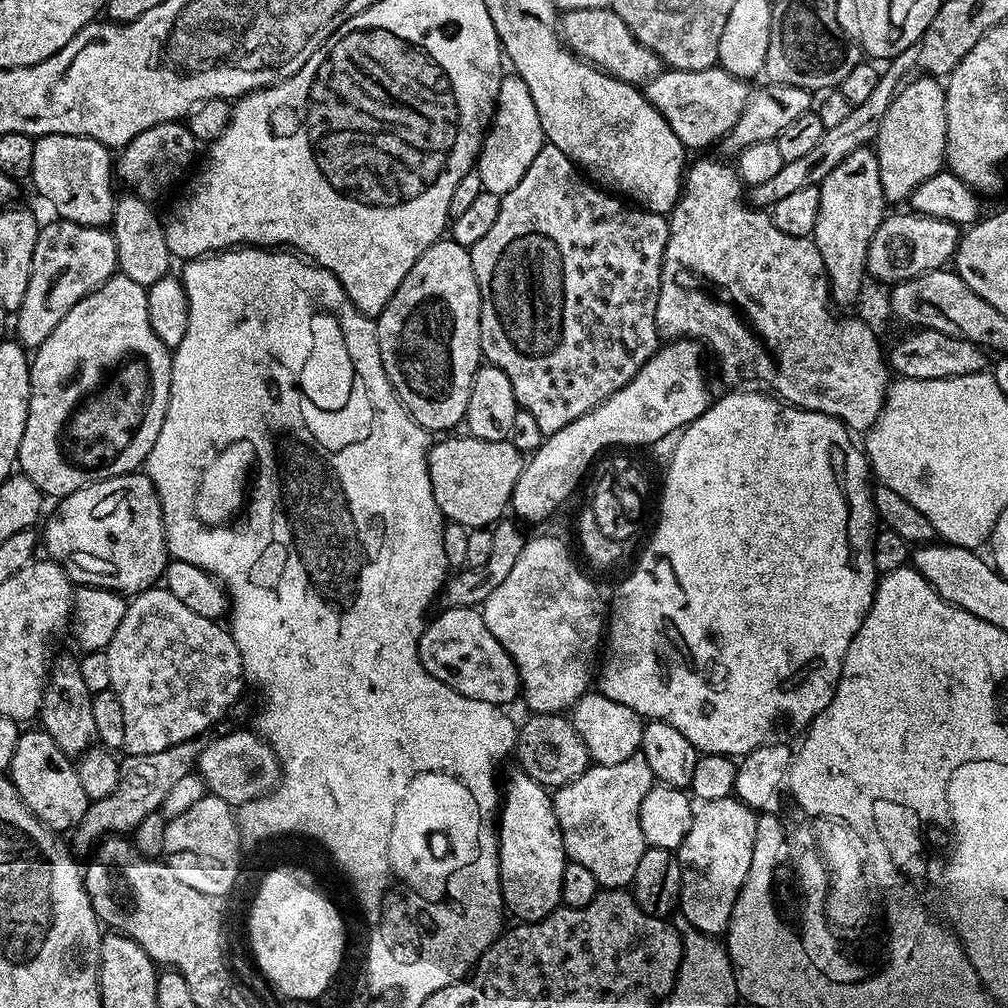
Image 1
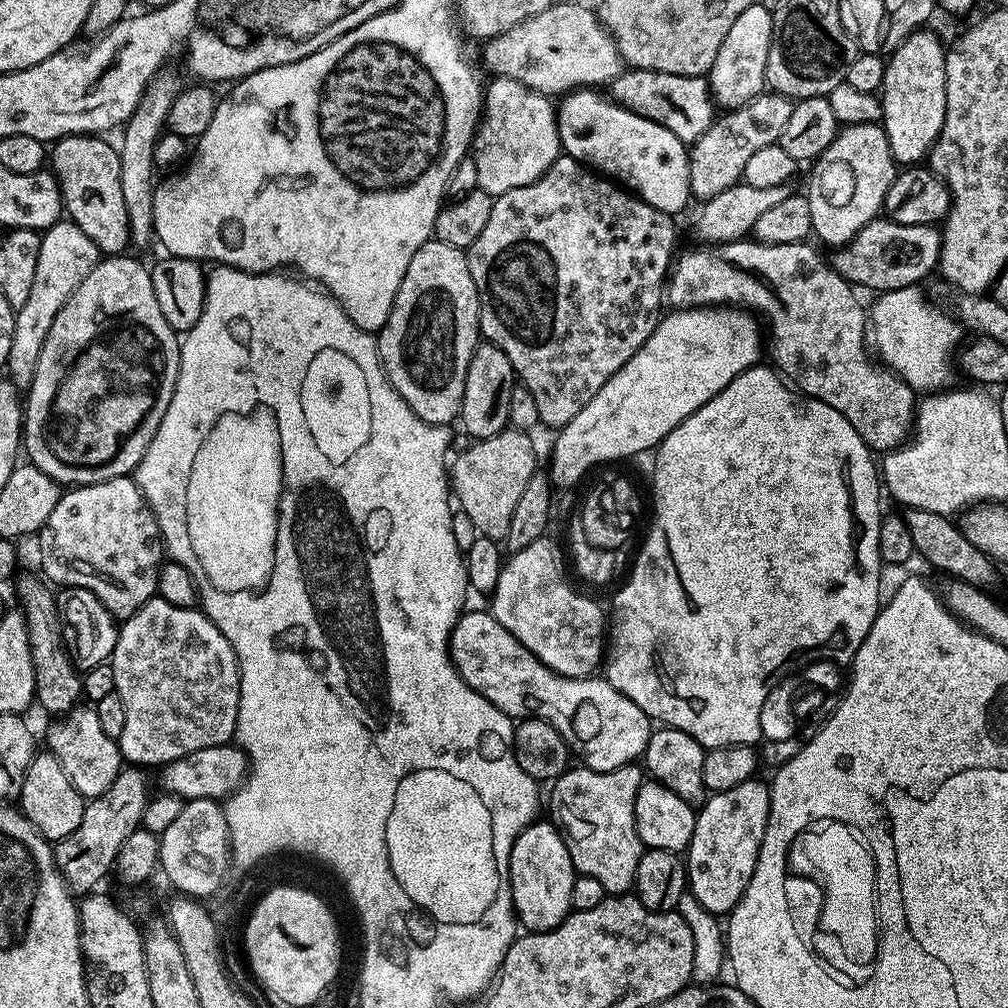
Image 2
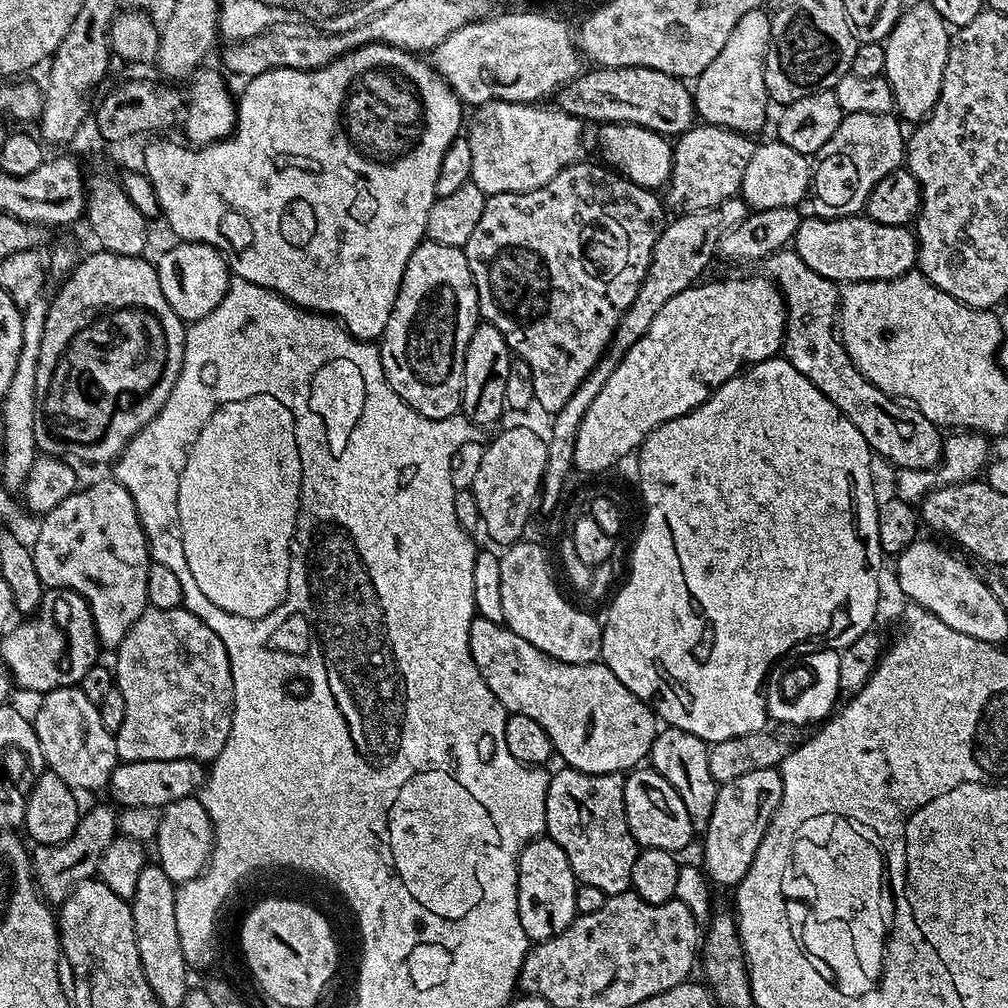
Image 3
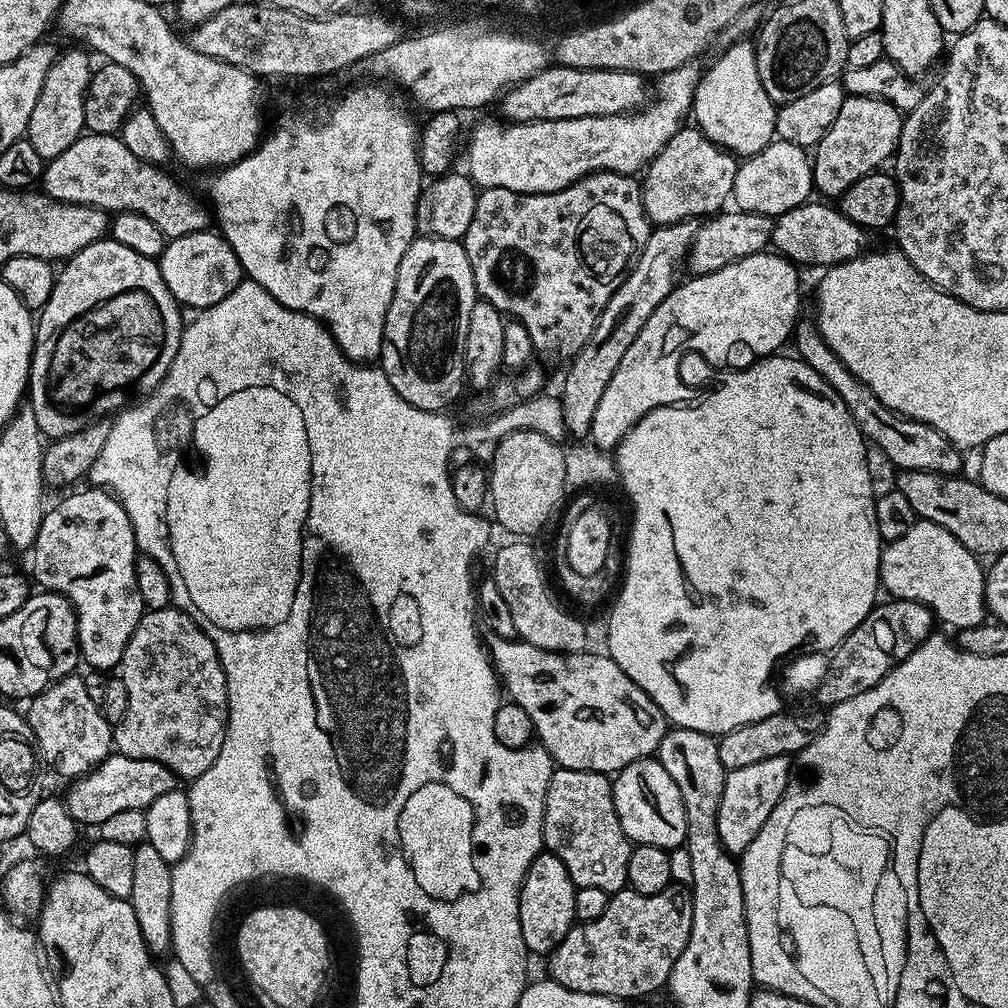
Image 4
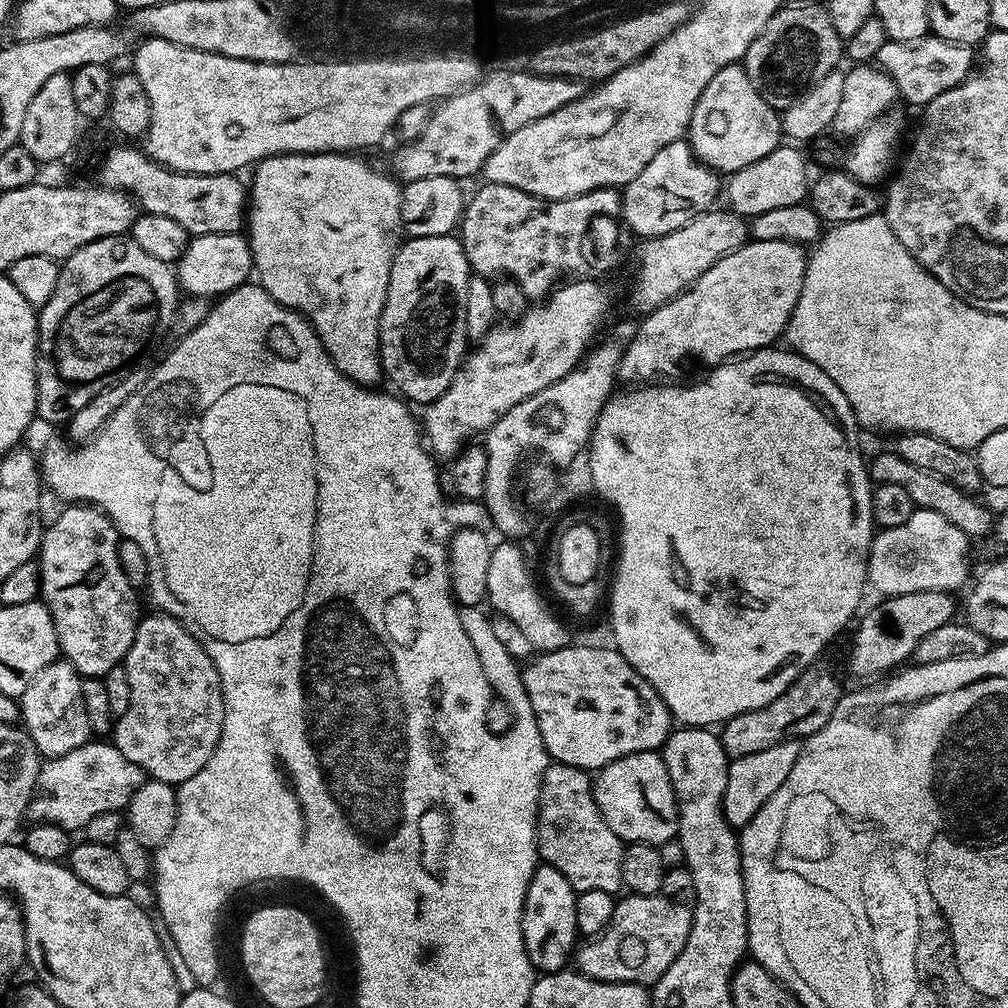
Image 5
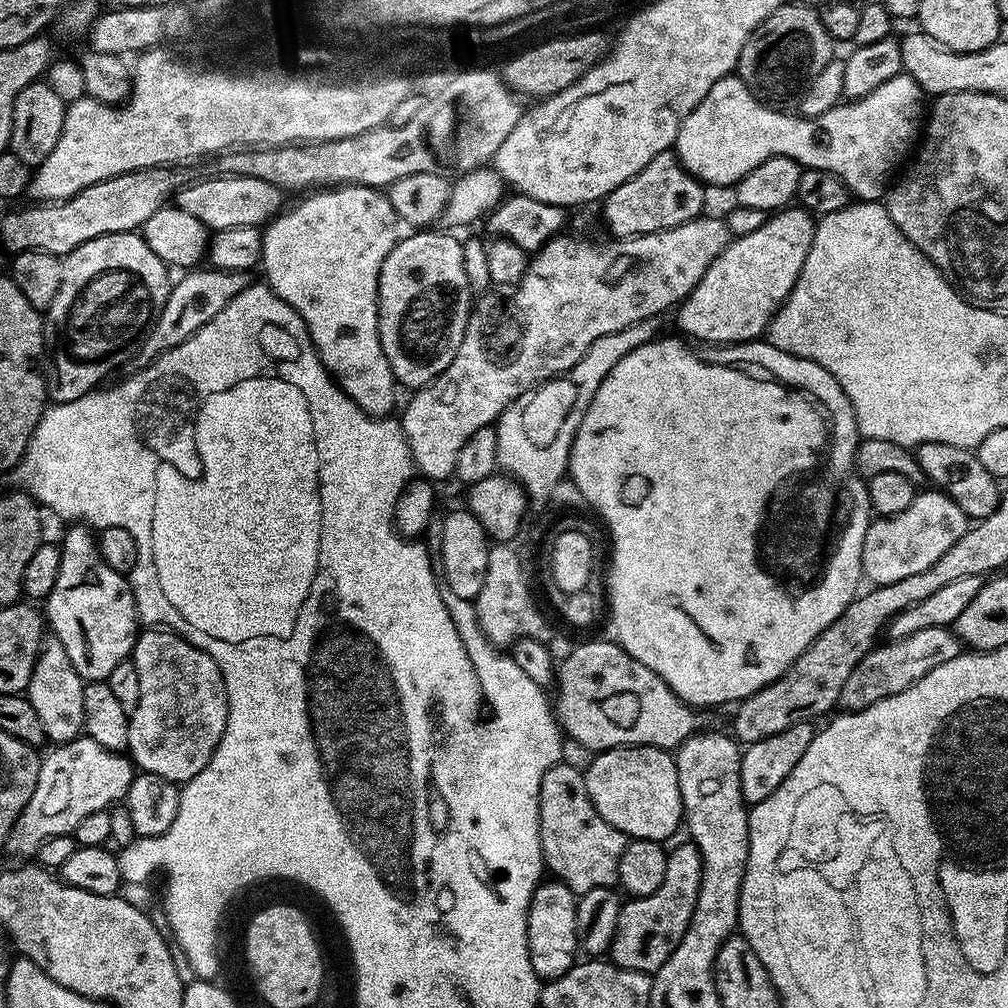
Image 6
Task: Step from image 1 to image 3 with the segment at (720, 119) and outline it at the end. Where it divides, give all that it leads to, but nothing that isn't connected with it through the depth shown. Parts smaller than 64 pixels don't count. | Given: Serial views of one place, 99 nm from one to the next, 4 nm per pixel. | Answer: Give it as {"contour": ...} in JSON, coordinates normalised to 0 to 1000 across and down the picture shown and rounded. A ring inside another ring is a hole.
{"contour":[[[587,65],[576,70],[564,83],[561,83],[555,91],[551,92],[550,103],[556,110],[572,115],[577,121],[588,119],[591,125],[597,123],[628,123],[637,125],[646,131],[653,131],[660,137],[670,137],[675,135],[687,126],[691,118],[690,101],[688,91],[683,87],[678,78],[674,75],[657,73],[657,69],[645,69],[644,67],[634,67],[633,65],[617,65],[616,67],[597,67]]]}

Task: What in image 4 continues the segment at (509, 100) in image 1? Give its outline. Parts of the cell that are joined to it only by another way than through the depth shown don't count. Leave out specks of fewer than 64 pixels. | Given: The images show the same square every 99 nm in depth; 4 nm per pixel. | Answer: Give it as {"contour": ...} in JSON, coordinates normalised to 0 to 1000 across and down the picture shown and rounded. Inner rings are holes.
{"contour":[[[689,63],[678,63],[675,67],[656,71],[650,76],[649,94],[645,101],[640,102],[638,107],[620,111],[617,115],[586,115],[525,123],[503,123],[495,118],[484,119],[481,123],[474,124],[464,139],[463,174],[476,188],[501,187],[511,190],[553,190],[564,187],[571,179],[584,175],[587,171],[634,172],[642,168],[647,158],[659,148],[661,141],[665,141],[665,137],[669,137],[669,133],[673,133],[673,129],[680,126],[682,119],[679,118],[684,118],[690,86],[696,74],[695,68],[690,66]]]}

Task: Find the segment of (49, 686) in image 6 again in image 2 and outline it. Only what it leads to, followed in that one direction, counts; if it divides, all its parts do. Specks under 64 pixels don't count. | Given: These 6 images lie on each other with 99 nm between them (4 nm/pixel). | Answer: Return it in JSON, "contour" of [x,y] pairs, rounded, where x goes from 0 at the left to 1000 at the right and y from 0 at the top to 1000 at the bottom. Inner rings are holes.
{"contour":[[[76,700],[70,706],[63,707],[63,710],[53,713],[52,719],[48,722],[47,745],[62,756],[62,764],[65,764],[65,772],[73,776],[73,784],[85,792],[99,790],[117,772],[121,761],[121,751],[119,739],[116,735],[101,724],[101,719],[97,717],[97,708],[94,701]]]}

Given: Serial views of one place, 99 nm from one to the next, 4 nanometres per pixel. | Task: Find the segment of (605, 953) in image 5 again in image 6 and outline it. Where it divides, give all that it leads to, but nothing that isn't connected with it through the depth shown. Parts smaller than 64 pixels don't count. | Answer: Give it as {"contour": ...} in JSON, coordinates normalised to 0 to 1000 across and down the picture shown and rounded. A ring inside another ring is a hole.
{"contour":[[[684,835],[663,846],[661,871],[657,879],[644,889],[633,889],[616,896],[613,919],[605,941],[606,955],[621,962],[633,962],[649,966],[669,946],[673,935],[685,919],[688,899],[692,895],[692,883],[696,879],[696,851],[690,838]]]}

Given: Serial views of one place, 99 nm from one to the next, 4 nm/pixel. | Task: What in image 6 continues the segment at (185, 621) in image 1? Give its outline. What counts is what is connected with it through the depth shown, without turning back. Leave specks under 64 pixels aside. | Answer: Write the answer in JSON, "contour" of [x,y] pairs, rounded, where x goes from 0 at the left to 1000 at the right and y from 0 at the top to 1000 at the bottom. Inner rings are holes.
{"contour":[[[143,626],[136,630],[129,652],[133,657],[133,665],[137,665],[137,677],[141,677],[137,685],[141,688],[141,692],[137,692],[137,704],[129,707],[127,712],[126,749],[139,766],[160,770],[179,780],[193,772],[206,759],[220,732],[226,711],[224,681],[208,649],[204,649],[187,635],[182,635],[173,627]]]}

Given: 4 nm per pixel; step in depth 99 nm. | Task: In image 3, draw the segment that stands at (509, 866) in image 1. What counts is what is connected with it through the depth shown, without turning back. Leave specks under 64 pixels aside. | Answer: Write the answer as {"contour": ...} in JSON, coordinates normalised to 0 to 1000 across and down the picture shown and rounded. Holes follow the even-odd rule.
{"contour":[[[529,831],[516,844],[512,853],[514,866],[514,911],[525,934],[545,933],[566,919],[573,906],[569,899],[573,874],[565,863],[565,851],[554,835],[543,831]]]}

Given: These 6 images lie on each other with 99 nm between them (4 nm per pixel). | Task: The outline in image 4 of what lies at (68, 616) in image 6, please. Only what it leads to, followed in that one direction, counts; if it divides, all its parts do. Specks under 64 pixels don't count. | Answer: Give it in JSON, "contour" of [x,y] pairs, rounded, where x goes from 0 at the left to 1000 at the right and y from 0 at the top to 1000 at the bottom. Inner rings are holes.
{"contour":[[[87,482],[84,488],[70,488],[61,500],[53,504],[51,501],[44,509],[38,534],[30,545],[32,567],[41,584],[63,591],[75,606],[75,628],[82,658],[87,658],[91,665],[114,664],[145,606],[141,589],[137,589],[137,573],[133,573],[137,551],[133,526],[123,503],[102,483]]]}

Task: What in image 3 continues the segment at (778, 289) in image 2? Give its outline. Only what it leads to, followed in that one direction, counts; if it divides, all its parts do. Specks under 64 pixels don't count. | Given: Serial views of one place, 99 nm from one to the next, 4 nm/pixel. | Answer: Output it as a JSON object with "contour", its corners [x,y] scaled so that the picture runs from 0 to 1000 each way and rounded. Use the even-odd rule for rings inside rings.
{"contour":[[[788,248],[769,250],[757,259],[756,265],[778,294],[777,356],[783,357],[792,371],[800,371],[800,375],[804,375],[804,379],[808,379],[808,383],[812,383],[812,387],[815,387],[815,391],[835,407],[870,453],[878,452],[893,466],[920,465],[928,461],[935,451],[934,426],[904,401],[881,393],[864,381],[849,366],[827,328],[833,305],[834,287],[831,283],[823,276],[815,276],[815,272],[808,272],[808,268],[804,268]]]}

